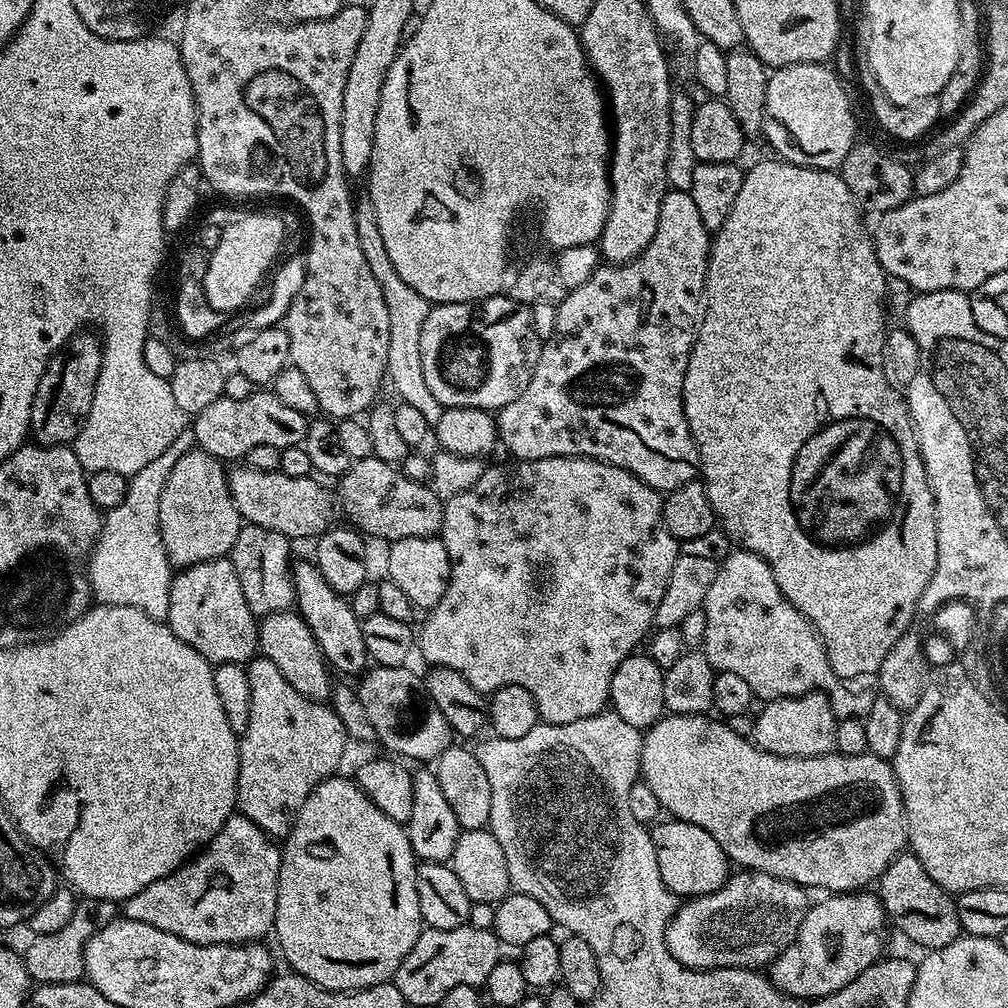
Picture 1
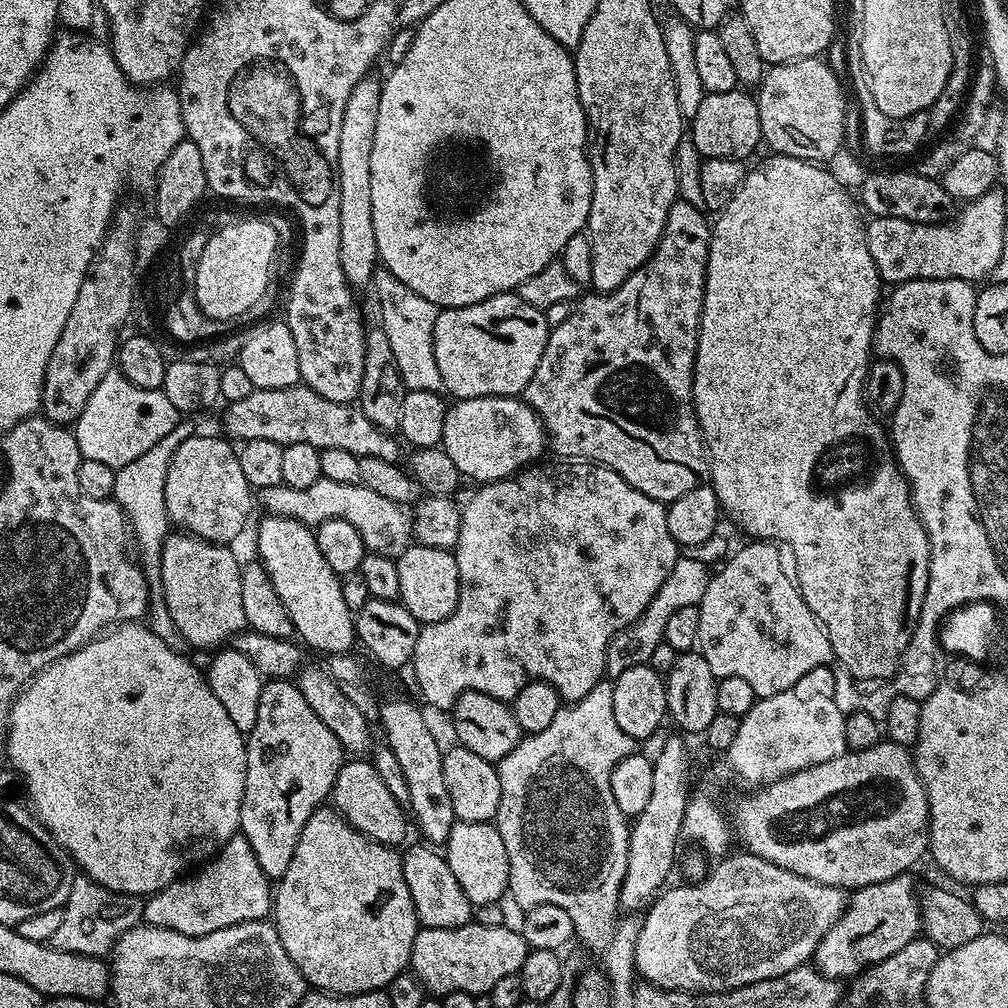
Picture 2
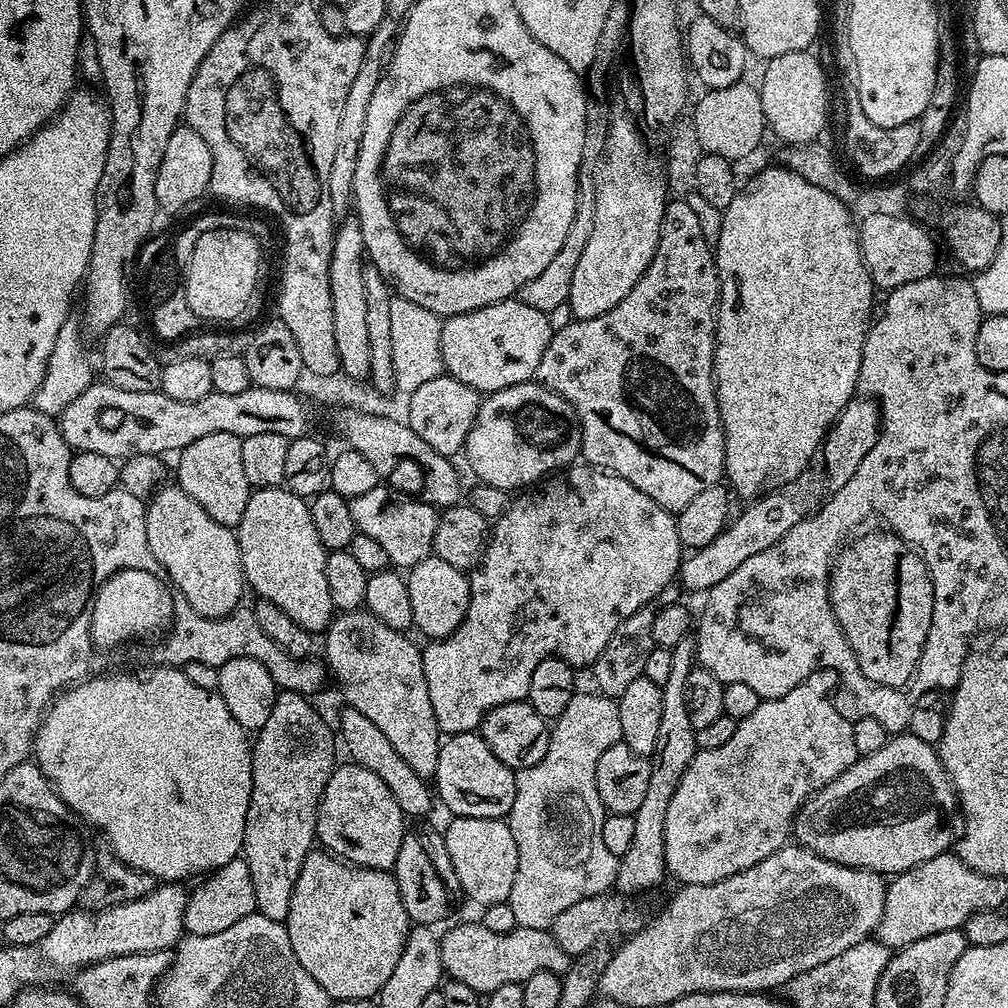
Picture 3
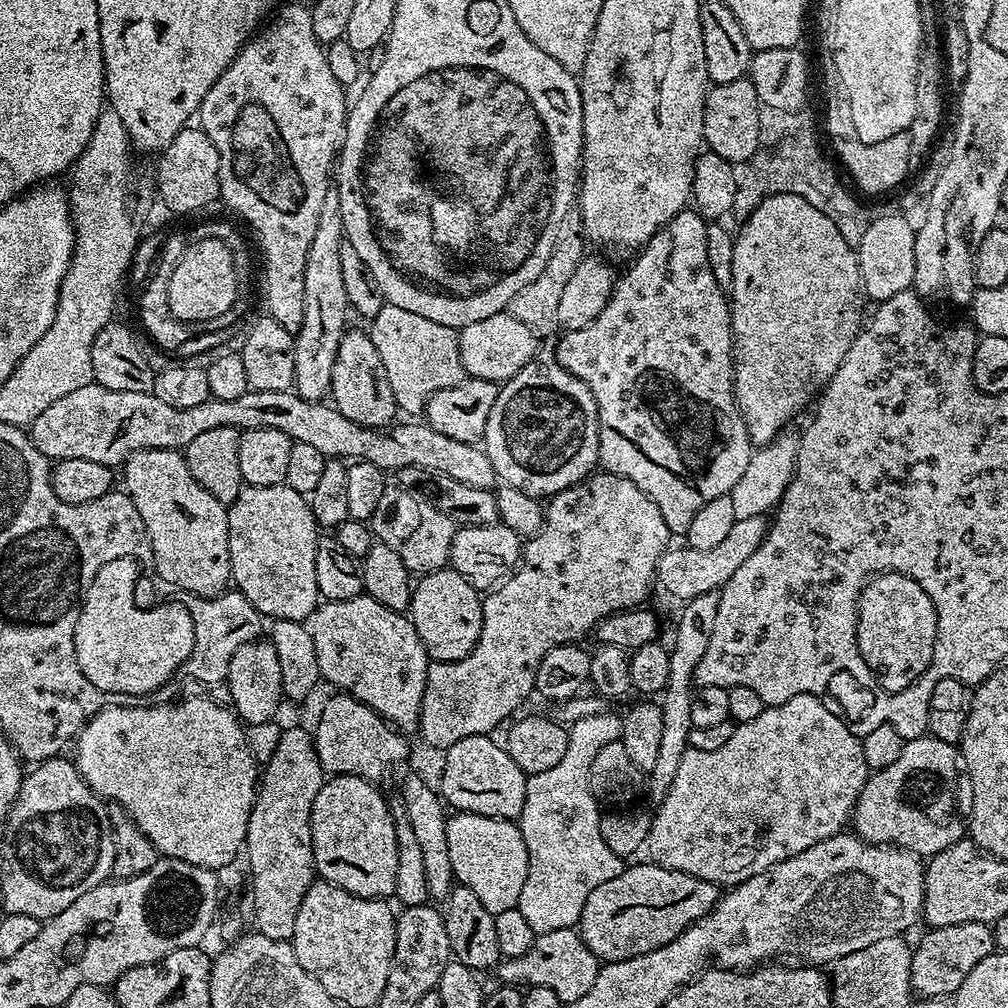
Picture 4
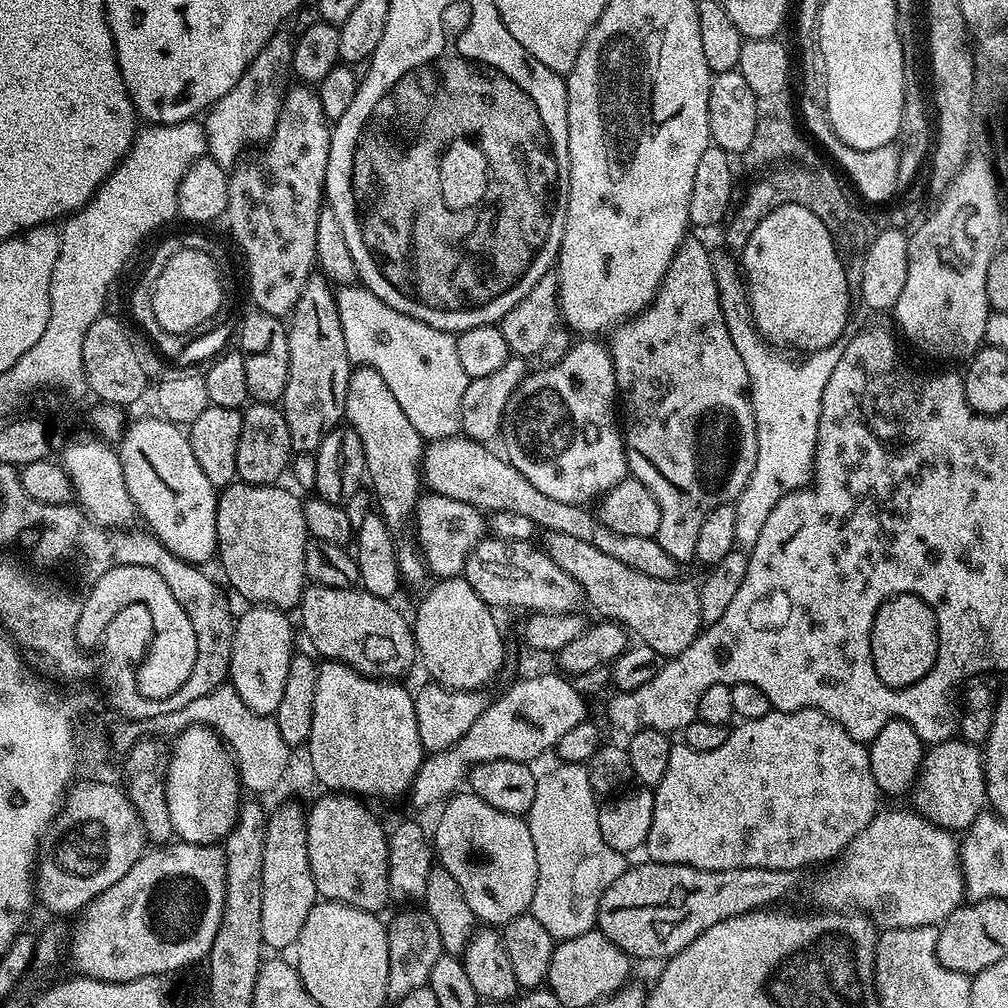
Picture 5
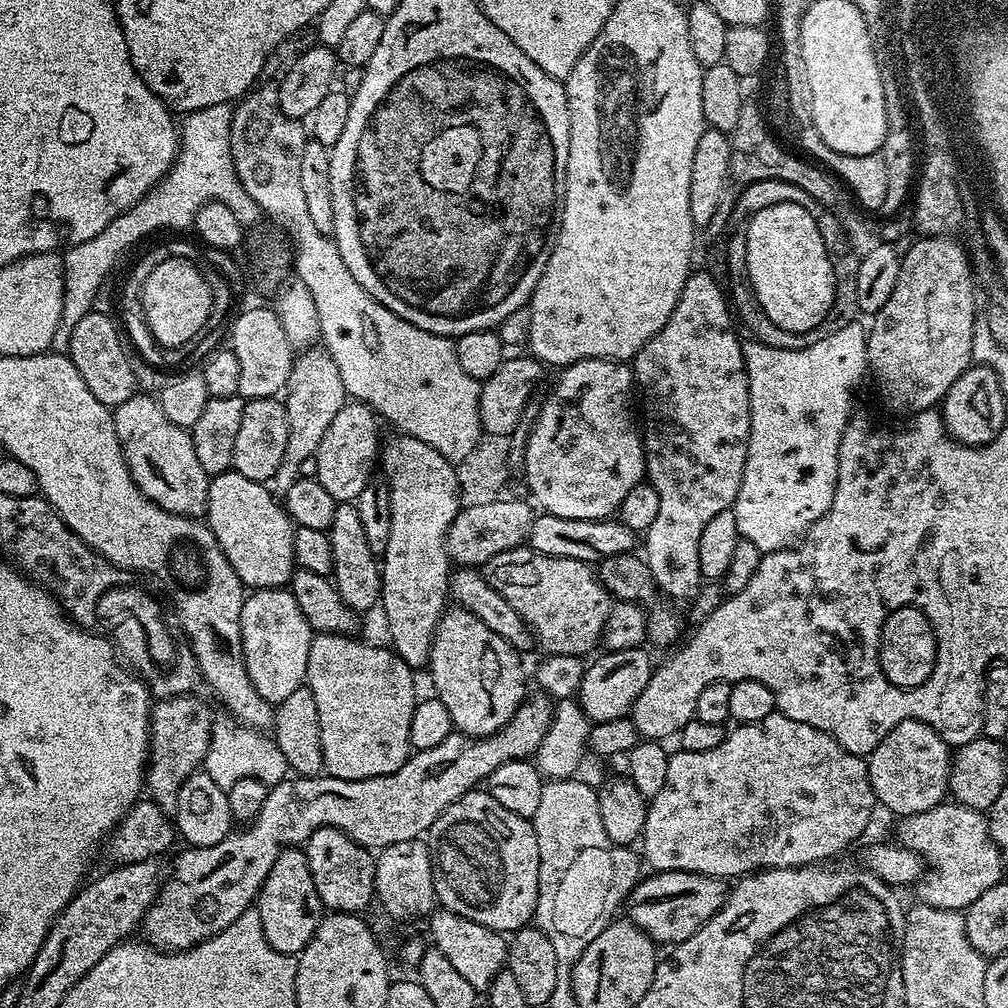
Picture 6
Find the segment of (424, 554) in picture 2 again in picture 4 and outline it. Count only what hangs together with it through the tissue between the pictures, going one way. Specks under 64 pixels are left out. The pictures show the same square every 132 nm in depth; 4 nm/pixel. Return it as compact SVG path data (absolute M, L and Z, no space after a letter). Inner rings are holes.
M440 568L436 572L425 572L415 581L412 589L410 619L418 638L428 651L429 661L454 662L466 658L482 634L481 593L462 574L453 568Z

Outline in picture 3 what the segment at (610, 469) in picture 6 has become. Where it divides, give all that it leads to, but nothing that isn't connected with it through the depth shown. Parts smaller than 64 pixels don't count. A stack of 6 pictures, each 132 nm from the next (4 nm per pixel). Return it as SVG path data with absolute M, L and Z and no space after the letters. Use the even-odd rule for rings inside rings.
M539 382L485 395L462 453L479 483L505 490L527 489L567 469L580 455L580 420L574 406Z

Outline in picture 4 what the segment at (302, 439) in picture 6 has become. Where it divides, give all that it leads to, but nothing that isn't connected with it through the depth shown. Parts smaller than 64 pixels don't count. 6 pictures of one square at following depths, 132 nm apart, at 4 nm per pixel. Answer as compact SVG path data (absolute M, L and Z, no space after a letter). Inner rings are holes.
M330 188L326 194L326 198L323 199L321 213L318 214L318 225L316 231L314 232L314 240L310 242L310 248L307 251L306 268L305 270L303 270L303 320L302 320L302 326L299 328L298 332L295 333L294 336L294 342L295 342L294 388L295 391L297 392L297 395L303 397L304 400L315 400L318 402L321 401L329 393L329 390L331 389L332 385L334 359L337 358L338 343L340 343L341 338L344 337L344 333L348 326L346 318L348 315L350 316L350 309L348 307L348 299L346 298L346 288L343 285L342 258L341 258L341 246L344 243L344 239L345 239L344 223L342 222L340 195L337 194L334 188Z

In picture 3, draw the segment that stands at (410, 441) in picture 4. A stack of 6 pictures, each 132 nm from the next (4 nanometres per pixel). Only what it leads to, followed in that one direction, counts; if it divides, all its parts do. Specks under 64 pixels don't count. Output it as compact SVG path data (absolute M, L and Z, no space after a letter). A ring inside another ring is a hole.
M93 382L88 389L59 416L58 423L62 438L66 438L68 447L76 452L93 452L106 454L117 462L138 454L150 454L163 457L164 452L179 454L190 442L198 442L198 438L207 438L210 434L234 434L241 438L250 434L282 434L289 438L305 435L308 428L309 405L295 391L266 390L255 386L242 390L242 394L218 394L212 391L206 398L198 398L198 402L178 402L165 392L135 392L122 390L107 382Z

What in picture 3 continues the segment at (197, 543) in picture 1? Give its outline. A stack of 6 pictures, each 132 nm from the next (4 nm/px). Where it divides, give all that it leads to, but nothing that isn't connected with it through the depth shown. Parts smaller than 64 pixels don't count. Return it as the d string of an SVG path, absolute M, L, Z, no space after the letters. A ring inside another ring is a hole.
M210 434L207 438L198 438L198 442L190 442L178 454L180 460L176 464L175 483L214 522L222 526L235 529L237 524L242 522L242 514L246 514L246 502L250 502L254 491L251 484L246 482L246 474L242 470L242 439L234 434Z

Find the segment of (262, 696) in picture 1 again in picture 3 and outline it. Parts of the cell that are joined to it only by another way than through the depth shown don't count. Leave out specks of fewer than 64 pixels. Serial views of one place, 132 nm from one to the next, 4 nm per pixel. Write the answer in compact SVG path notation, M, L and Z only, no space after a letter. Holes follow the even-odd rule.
M281 691L279 695L277 695L274 706L270 710L270 718L266 718L266 726L262 726L259 732L255 733L254 743L252 744L252 793L250 794L250 806L246 810L246 830L244 831L242 859L246 862L246 866L250 866L250 879L254 882L256 912L266 918L281 922L287 921L288 919L290 894L294 894L294 882L298 882L298 874L302 870L302 862L314 848L314 841L316 840L316 811L320 805L320 795L326 786L326 782L330 778L333 768L337 767L338 764L338 759L336 760L338 740L334 735L333 725L331 728L331 726L320 717L319 710L311 704L312 702L311 699L301 696L298 692Z

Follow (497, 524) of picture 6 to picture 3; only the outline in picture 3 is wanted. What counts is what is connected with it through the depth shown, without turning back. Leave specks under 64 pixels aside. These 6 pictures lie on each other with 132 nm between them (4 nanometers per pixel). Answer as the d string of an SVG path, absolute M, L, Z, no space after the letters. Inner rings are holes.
M377 486L374 490L358 494L358 498L348 501L350 514L354 514L359 535L374 538L374 542L380 543L382 550L386 550L389 561L397 569L407 570L433 555L432 543L440 525L440 517L437 509L427 499L411 500L404 492L395 492L392 488L384 487Z

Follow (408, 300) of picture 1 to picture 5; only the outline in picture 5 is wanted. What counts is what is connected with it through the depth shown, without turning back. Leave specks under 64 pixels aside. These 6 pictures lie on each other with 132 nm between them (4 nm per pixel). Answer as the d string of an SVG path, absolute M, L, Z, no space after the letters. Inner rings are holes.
M363 286L337 287L335 298L346 342L346 354L349 355L351 363L362 368L373 368L378 370L378 374L382 374L386 386L390 386L390 394L394 394L398 406L402 406L406 418L410 418L414 430L418 430L418 434L425 441L461 435L460 407L469 378L466 370L462 370L462 361L458 359L456 336L451 332L438 330L426 322L418 322L418 318L410 318L410 314L394 310L394 306L386 306L382 298L378 298L369 288Z

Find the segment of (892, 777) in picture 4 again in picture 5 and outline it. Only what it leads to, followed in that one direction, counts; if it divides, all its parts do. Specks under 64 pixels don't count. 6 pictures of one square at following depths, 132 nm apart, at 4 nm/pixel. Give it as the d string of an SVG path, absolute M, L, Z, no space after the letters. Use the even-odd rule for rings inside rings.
M953 738L941 744L931 745L925 751L924 763L920 766L920 775L916 777L916 783L913 784L910 793L910 799L916 803L913 804L915 811L920 815L934 822L939 828L945 828L947 832L956 834L961 830L967 830L974 822L974 818L978 818L978 814L985 811L987 798L984 754L977 745L967 744L965 740Z

